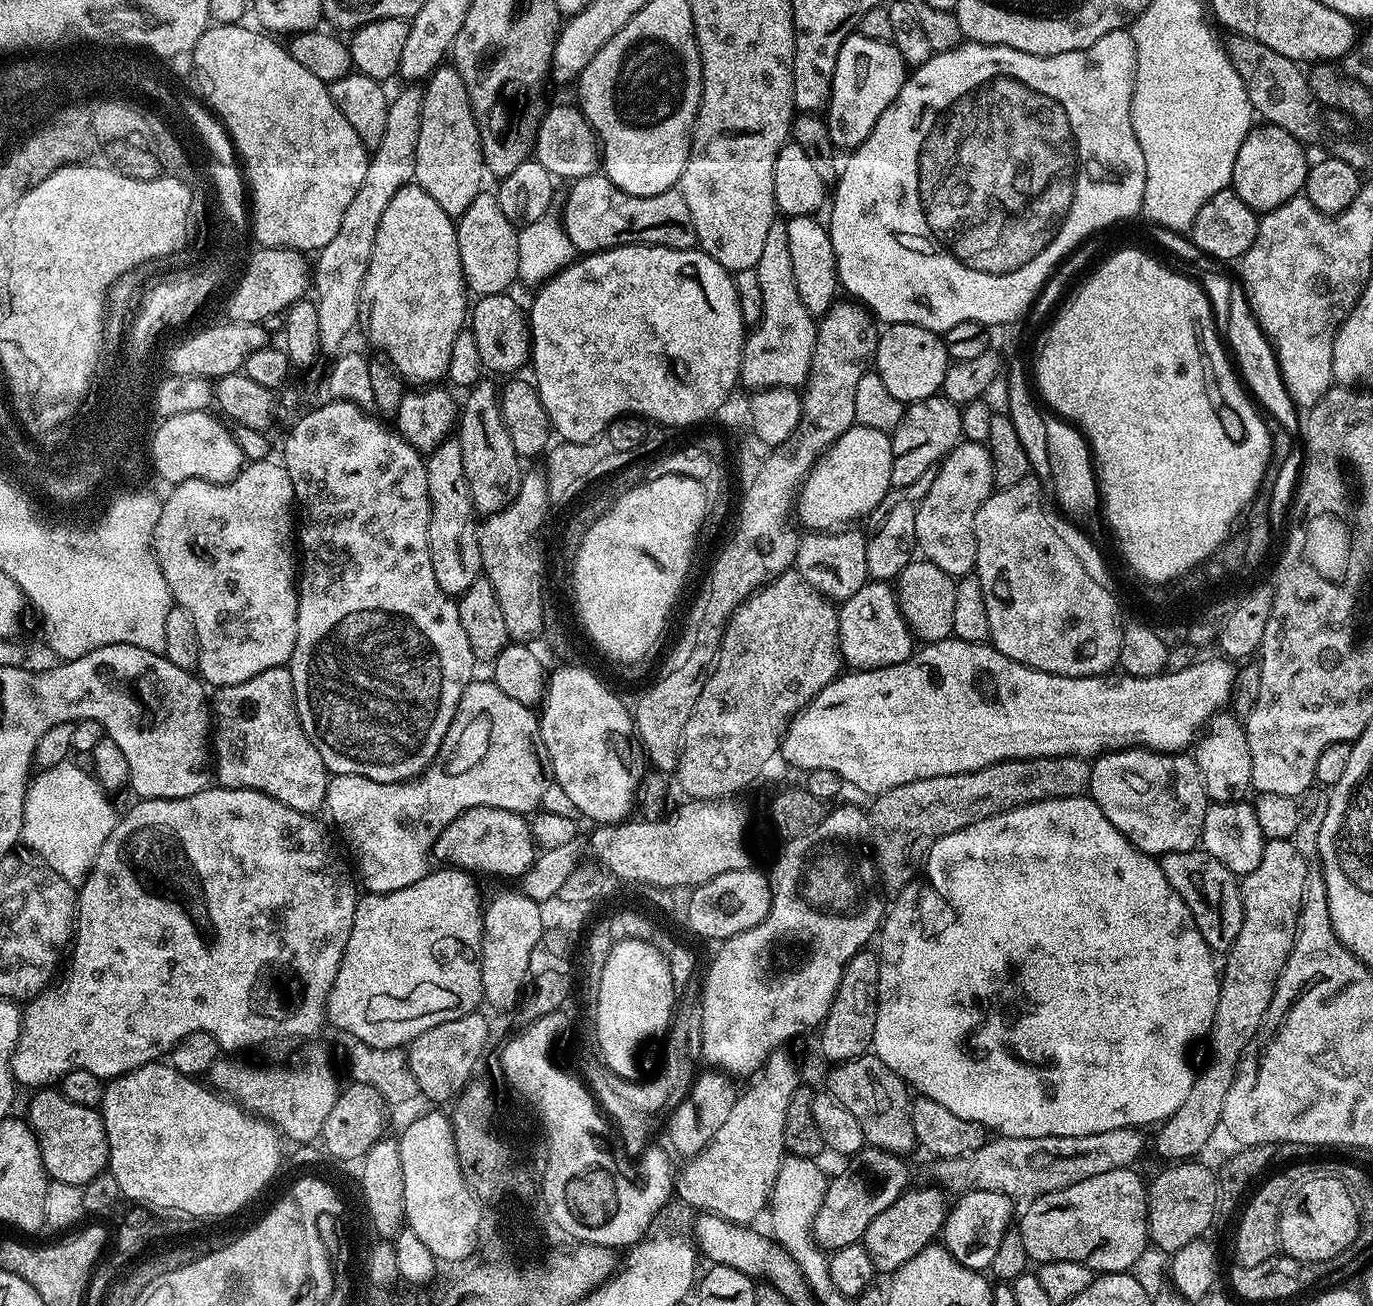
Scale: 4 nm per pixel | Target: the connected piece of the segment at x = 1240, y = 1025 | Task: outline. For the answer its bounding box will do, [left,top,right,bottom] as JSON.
[1156,840,1306,1162]

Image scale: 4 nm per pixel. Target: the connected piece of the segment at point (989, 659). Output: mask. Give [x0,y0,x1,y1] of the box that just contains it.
[779,638,1237,798]

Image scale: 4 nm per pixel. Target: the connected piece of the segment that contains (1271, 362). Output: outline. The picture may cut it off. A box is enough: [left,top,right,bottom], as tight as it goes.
[1224,285,1302,435]

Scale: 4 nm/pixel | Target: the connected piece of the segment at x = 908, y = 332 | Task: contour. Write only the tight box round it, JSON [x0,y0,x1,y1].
[874,324,949,405]

